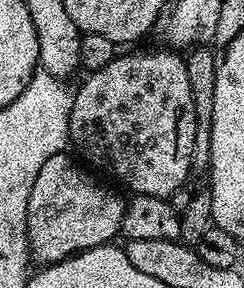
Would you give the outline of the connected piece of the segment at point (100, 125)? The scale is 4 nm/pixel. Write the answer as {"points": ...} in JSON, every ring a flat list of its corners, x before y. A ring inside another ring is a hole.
{"points":[[163,49,164,51,136,51,133,55,117,54,115,59,110,61,110,65,105,65,103,69,98,69,83,77,84,84,75,88,72,97,72,108,70,109,70,121,68,122,68,137,71,146,77,147,90,162,96,167,101,167,104,171,109,171,120,183,125,183,136,195,149,195,159,199,168,199,179,187,185,186,189,182,191,167,191,149,194,148,195,133,195,111,194,101,191,97,190,82,187,76,187,65,175,50]]}

